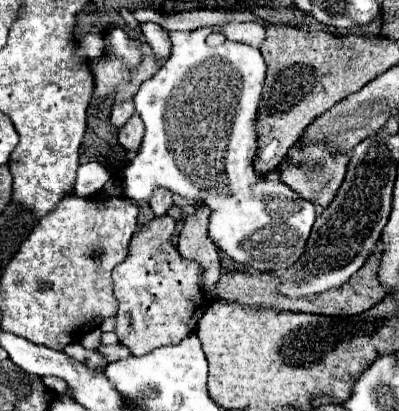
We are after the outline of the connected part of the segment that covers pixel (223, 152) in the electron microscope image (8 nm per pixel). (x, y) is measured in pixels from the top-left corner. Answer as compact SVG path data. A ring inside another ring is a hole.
M202 30L172 32L172 56L166 60L166 64L160 68L160 72L156 72L156 76L148 78L144 84L140 84L140 88L138 88L138 92L134 96L136 112L140 114L140 118L142 118L142 122L146 126L146 134L144 134L144 140L142 140L142 146L140 146L138 154L124 168L123 176L124 193L128 198L134 198L134 200L148 200L152 196L152 190L156 186L160 186L160 188L176 192L176 194L180 194L180 196L184 196L188 200L208 204L212 208L208 234L218 244L218 248L224 250L232 260L236 260L236 262L240 262L244 266L250 266L254 270L270 270L270 272L274 272L274 270L286 270L288 266L292 266L302 256L302 252L306 248L306 240L310 236L310 228L312 228L312 224L316 220L316 210L314 210L314 204L310 200L304 200L300 194L296 194L284 182L278 182L276 178L258 178L254 174L254 166L252 166L254 152L256 152L256 128L254 128L254 120L256 120L256 108L258 108L260 94L262 94L264 76L266 76L264 58L262 58L260 50L254 48L254 46L250 46L250 44L240 44L240 42L226 40L224 44L220 44L216 48L210 48L204 42Z

